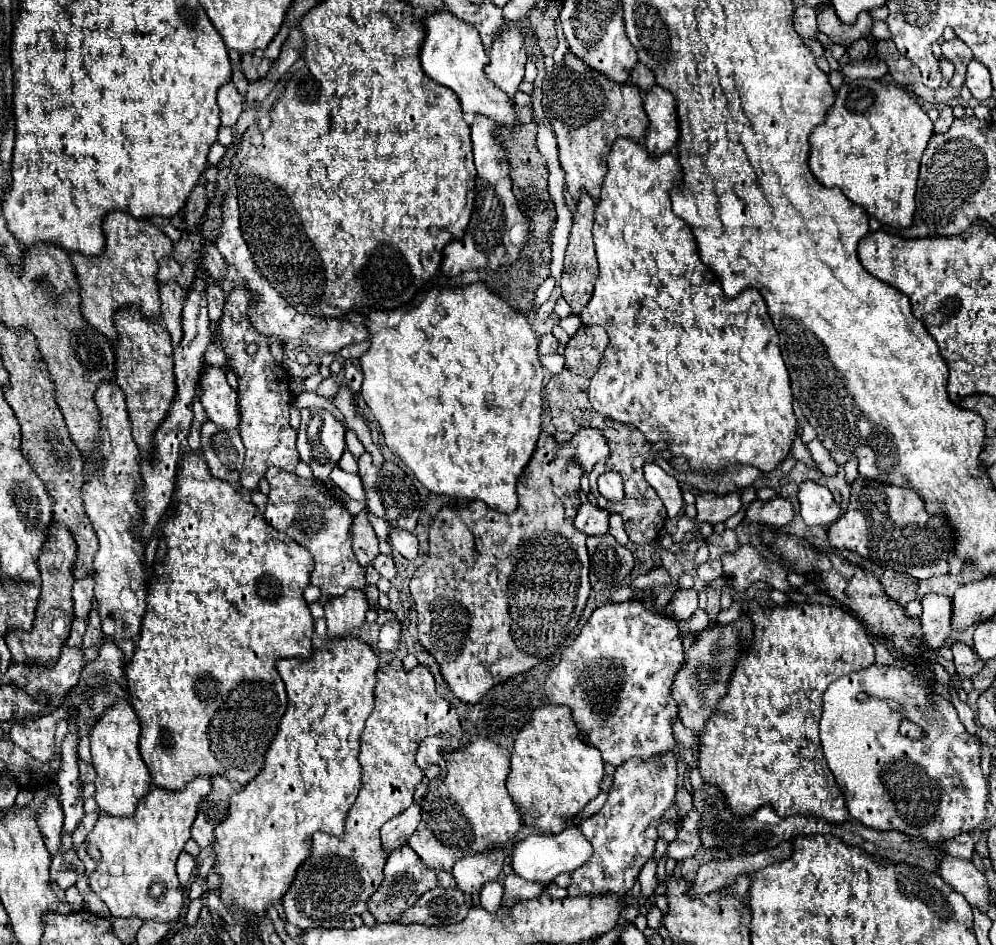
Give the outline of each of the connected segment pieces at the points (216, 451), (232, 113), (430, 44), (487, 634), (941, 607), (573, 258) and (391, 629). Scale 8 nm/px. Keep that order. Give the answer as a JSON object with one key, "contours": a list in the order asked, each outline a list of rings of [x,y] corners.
{"contours":[[[[205,421],[201,429],[201,451],[215,477],[235,485],[239,483],[245,463],[245,447],[237,429],[227,431],[211,421]]],[[[227,83],[217,93],[219,109],[221,109],[221,125],[223,127],[235,127],[241,111],[243,111],[243,97],[235,89],[233,83]]],[[[447,9],[433,11],[431,15],[427,13],[423,19],[423,29],[425,29],[425,39],[421,45],[421,65],[423,71],[437,83],[453,89],[461,101],[461,109],[465,115],[487,115],[493,121],[511,127],[515,125],[515,111],[513,111],[513,101],[509,101],[503,91],[499,91],[493,83],[487,83],[483,75],[483,67],[487,65],[487,53],[483,49],[483,43],[479,39],[479,33],[471,23],[465,23],[457,15],[453,15]]],[[[583,427],[579,433],[575,433],[575,437],[565,443],[565,445],[557,445],[547,433],[541,433],[539,441],[537,441],[537,449],[531,457],[531,463],[525,467],[523,475],[519,477],[517,483],[517,495],[519,495],[519,509],[515,513],[503,515],[499,511],[493,511],[491,507],[487,507],[485,503],[479,501],[471,501],[465,509],[451,509],[451,507],[443,507],[437,517],[433,519],[433,523],[429,525],[429,559],[415,571],[413,579],[411,579],[411,597],[415,603],[415,609],[419,613],[417,619],[417,629],[419,629],[419,641],[421,645],[435,657],[435,661],[439,663],[439,671],[443,675],[443,679],[447,681],[449,689],[453,691],[455,697],[459,697],[465,703],[477,703],[483,695],[487,695],[487,691],[491,691],[497,683],[503,683],[519,673],[525,673],[529,669],[533,669],[537,663],[543,661],[543,657],[551,651],[555,651],[557,647],[561,647],[561,643],[567,639],[567,635],[575,629],[575,625],[579,623],[579,617],[585,609],[585,601],[587,601],[591,585],[589,581],[590,559],[585,547],[585,539],[587,535],[583,535],[581,531],[577,531],[577,527],[573,525],[577,509],[581,505],[579,499],[579,491],[581,491],[581,477],[589,475],[593,465],[601,459],[609,457],[609,445],[607,439],[603,437],[603,431],[593,429],[593,427]]],[[[925,595],[923,597],[923,615],[921,615],[921,629],[923,639],[921,645],[929,649],[941,649],[945,639],[951,635],[949,627],[949,613],[951,613],[951,599],[945,595]]],[[[581,191],[581,199],[577,203],[577,209],[573,213],[573,227],[571,227],[571,237],[569,237],[569,247],[565,255],[565,271],[561,279],[561,291],[567,303],[571,305],[573,313],[581,313],[583,307],[587,307],[591,295],[593,295],[593,285],[597,281],[599,265],[593,249],[593,239],[591,239],[591,229],[593,229],[593,215],[595,215],[595,201],[591,195]]],[[[389,619],[379,633],[379,651],[395,651],[399,645],[399,621],[397,619]]]]}

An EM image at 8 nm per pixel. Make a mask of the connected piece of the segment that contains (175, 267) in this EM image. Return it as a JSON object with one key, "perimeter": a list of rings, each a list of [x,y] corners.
{"perimeter":[[[173,257],[163,259],[161,265],[159,265],[159,283],[171,281],[171,279],[175,279],[177,275],[181,275],[181,263],[177,263]]]}

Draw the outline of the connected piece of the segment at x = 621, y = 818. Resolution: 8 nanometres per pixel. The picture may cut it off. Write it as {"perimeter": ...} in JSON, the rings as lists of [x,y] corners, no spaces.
{"perimeter":[[[667,751],[665,755],[653,755],[653,759],[629,759],[617,767],[613,787],[607,803],[599,813],[581,821],[581,829],[593,843],[591,859],[571,873],[569,895],[593,895],[603,891],[615,891],[625,895],[641,867],[653,857],[657,843],[657,825],[665,821],[679,821],[675,793],[677,793],[677,755]]]}

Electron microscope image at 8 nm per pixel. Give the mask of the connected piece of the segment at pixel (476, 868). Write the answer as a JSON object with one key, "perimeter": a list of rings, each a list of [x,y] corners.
{"perimeter":[[[489,851],[487,855],[471,855],[459,859],[453,867],[453,877],[457,883],[457,889],[465,895],[481,893],[483,885],[489,881],[495,881],[501,873],[505,853],[503,851]]]}

